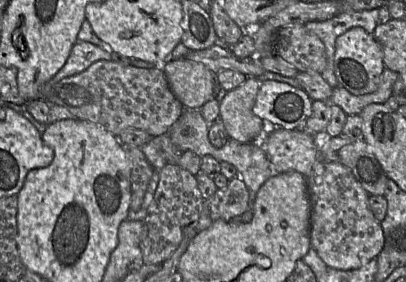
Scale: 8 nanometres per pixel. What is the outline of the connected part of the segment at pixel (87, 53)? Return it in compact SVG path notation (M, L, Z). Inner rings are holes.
M77 40L64 66L41 87L41 98L47 99L53 86L61 79L79 74L100 60L113 61L112 54L97 45Z

